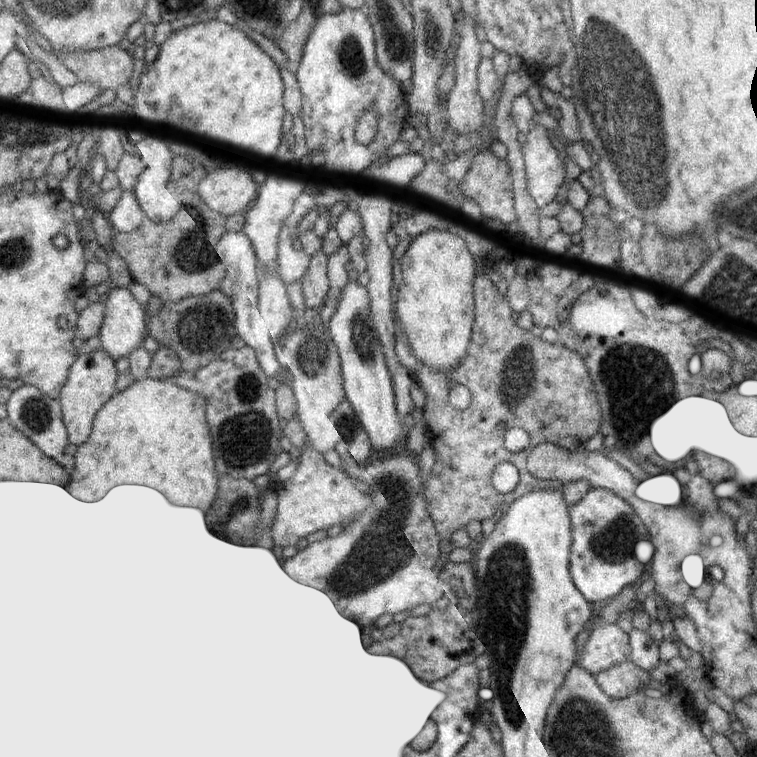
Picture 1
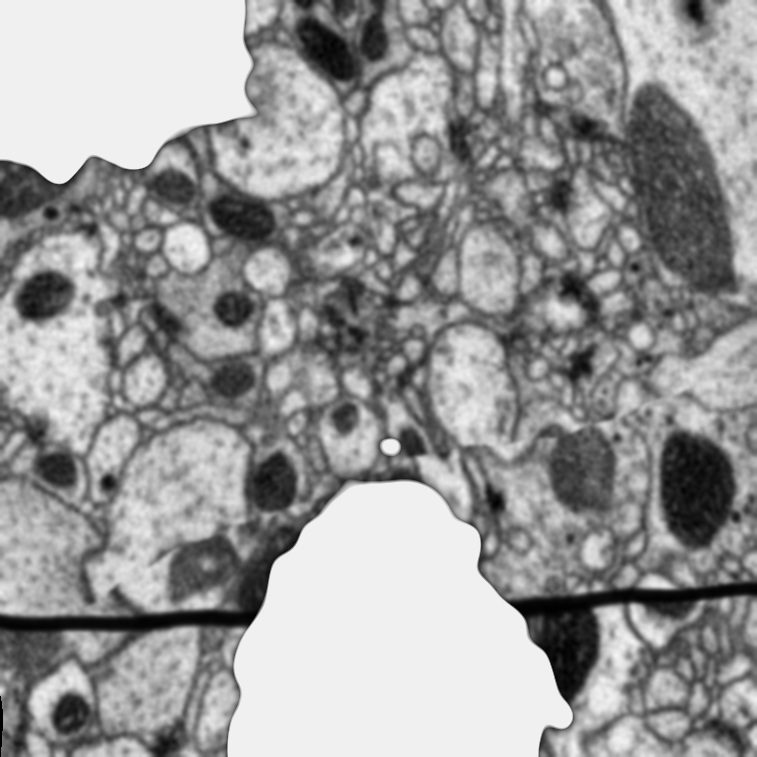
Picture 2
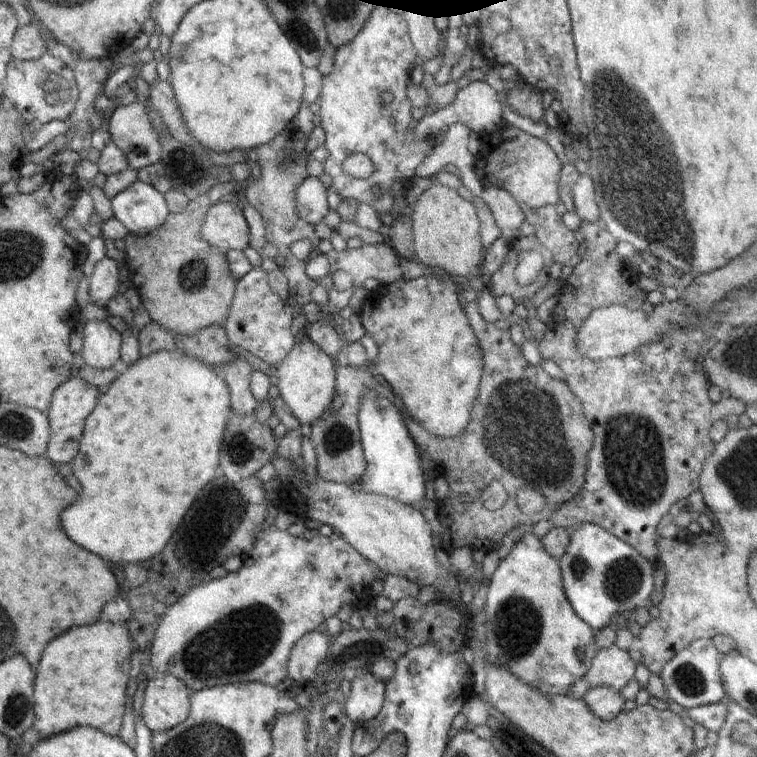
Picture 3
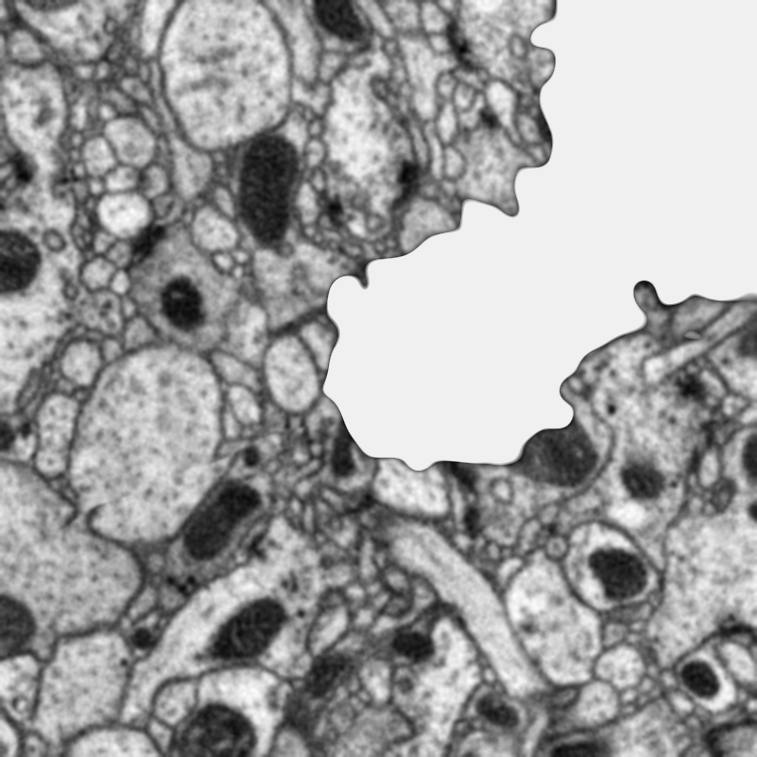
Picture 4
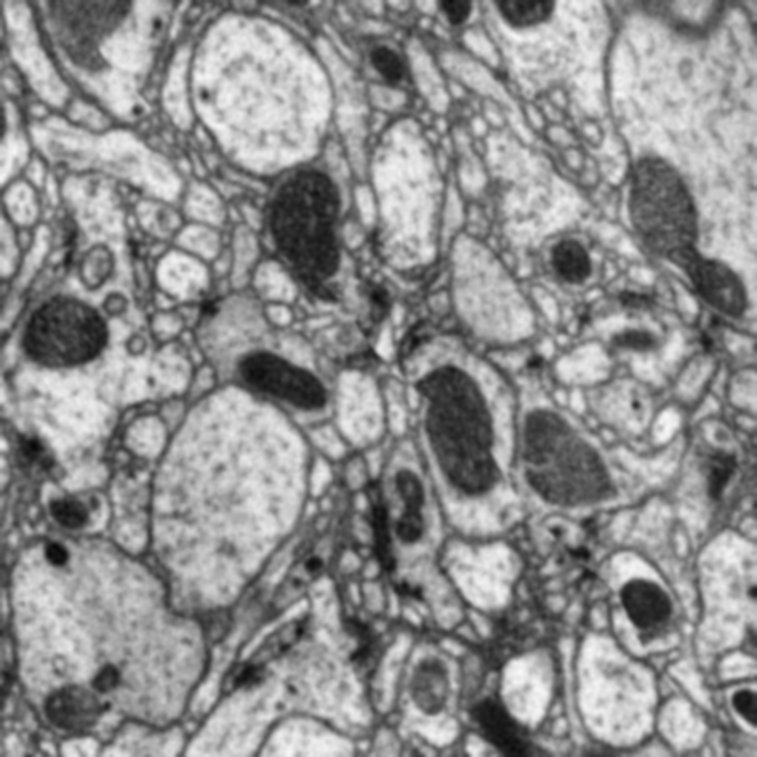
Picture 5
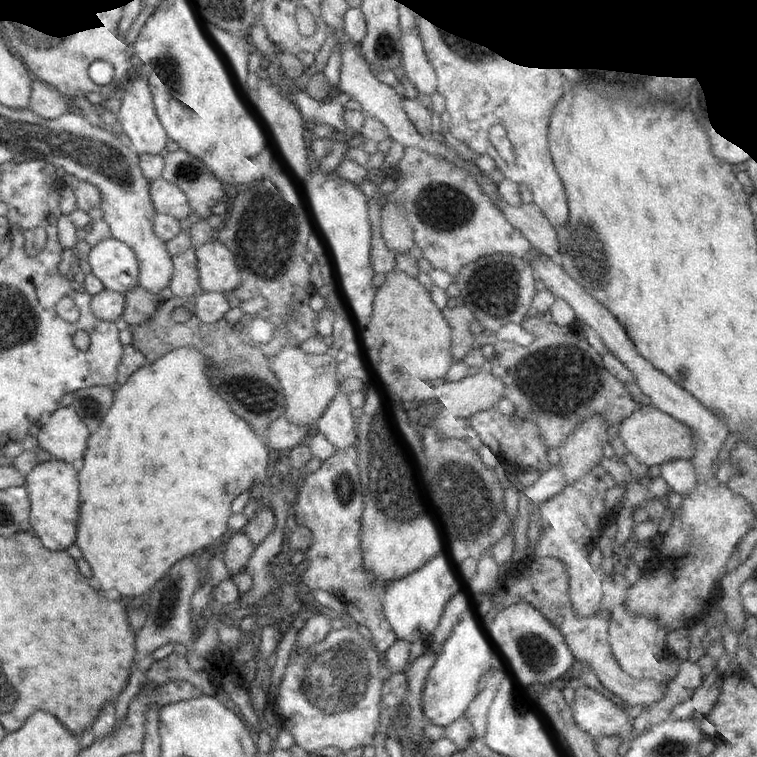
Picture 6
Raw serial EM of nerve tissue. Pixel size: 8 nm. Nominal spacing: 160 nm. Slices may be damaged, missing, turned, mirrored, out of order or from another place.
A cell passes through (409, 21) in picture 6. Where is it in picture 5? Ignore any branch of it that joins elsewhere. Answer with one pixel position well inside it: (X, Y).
(476, 40)

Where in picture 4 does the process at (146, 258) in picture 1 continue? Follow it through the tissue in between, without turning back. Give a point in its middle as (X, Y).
(178, 290)

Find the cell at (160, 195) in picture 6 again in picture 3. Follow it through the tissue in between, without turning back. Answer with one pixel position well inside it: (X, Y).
(132, 130)

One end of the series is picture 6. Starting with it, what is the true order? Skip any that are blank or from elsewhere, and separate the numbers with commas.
6, 5, 4, 3, 2, 1

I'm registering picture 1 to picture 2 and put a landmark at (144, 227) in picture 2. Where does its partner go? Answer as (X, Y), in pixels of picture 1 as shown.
(115, 179)

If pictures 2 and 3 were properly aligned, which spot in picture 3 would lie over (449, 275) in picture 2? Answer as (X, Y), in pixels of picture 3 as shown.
(408, 227)

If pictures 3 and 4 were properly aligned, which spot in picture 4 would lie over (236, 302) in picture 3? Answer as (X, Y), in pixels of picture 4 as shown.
(224, 308)

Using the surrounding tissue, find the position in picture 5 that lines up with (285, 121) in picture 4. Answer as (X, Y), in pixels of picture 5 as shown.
(326, 156)

